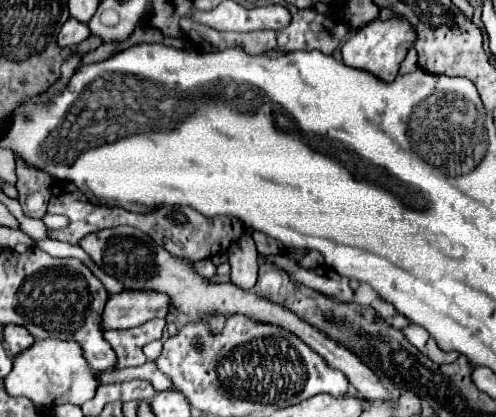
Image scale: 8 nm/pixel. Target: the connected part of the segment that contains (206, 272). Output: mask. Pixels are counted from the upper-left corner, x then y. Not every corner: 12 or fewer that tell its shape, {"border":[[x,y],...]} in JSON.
{"border":[[210,259],[195,262],[194,268],[202,277],[216,275],[216,266]]}

